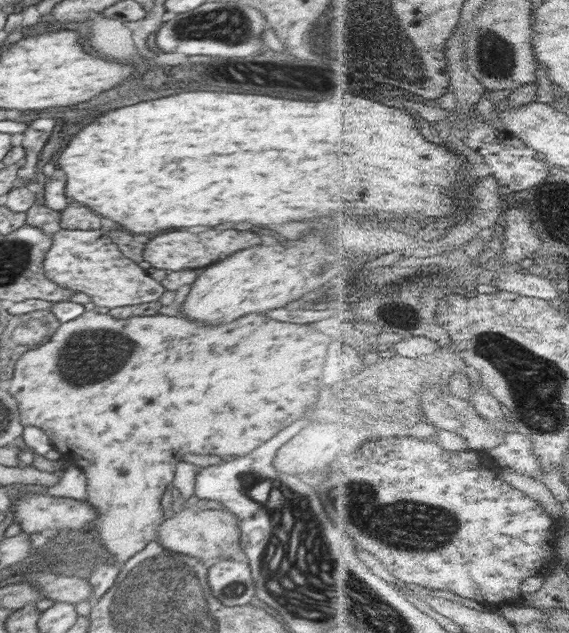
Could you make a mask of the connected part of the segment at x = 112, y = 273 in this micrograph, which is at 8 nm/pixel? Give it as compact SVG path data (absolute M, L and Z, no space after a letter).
M61 227L52 234L43 269L46 278L59 287L89 295L91 307L98 310L151 303L158 301L165 291L160 282L151 278L137 262L123 255L111 240L108 229L69 230L69 227Z

